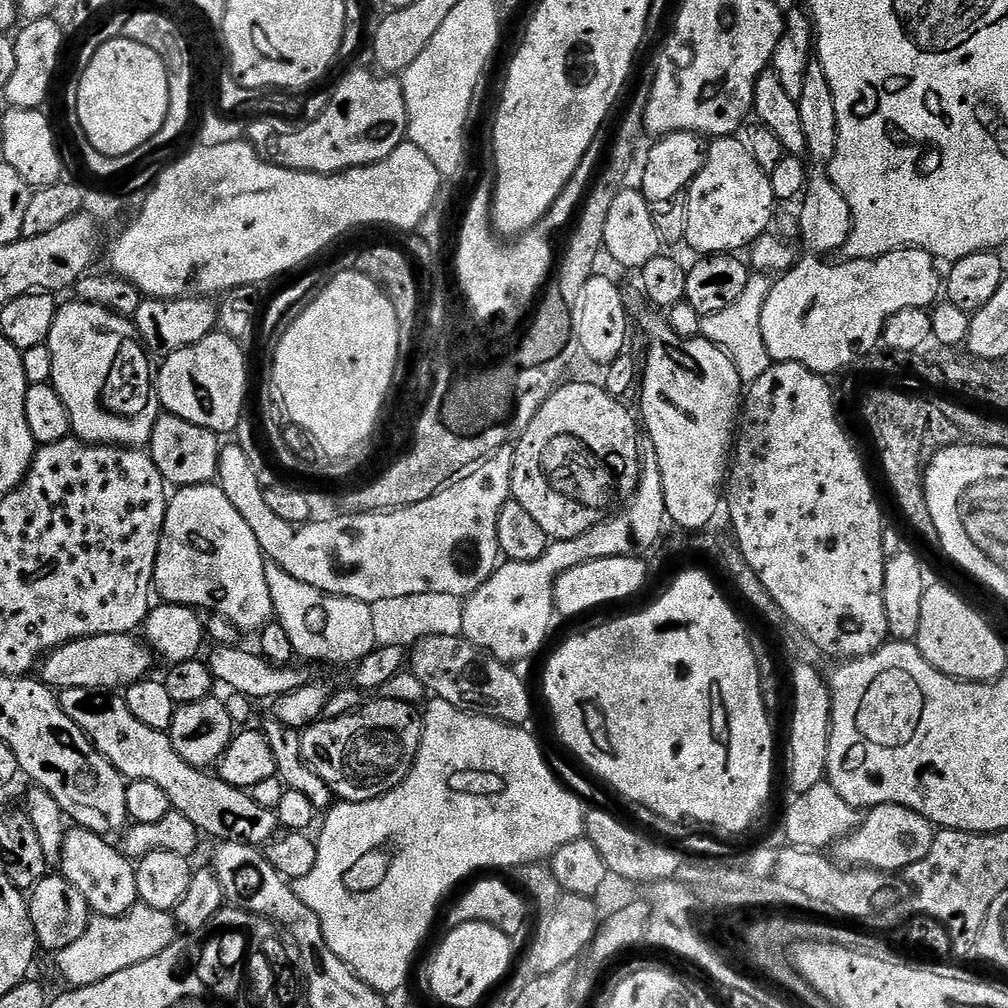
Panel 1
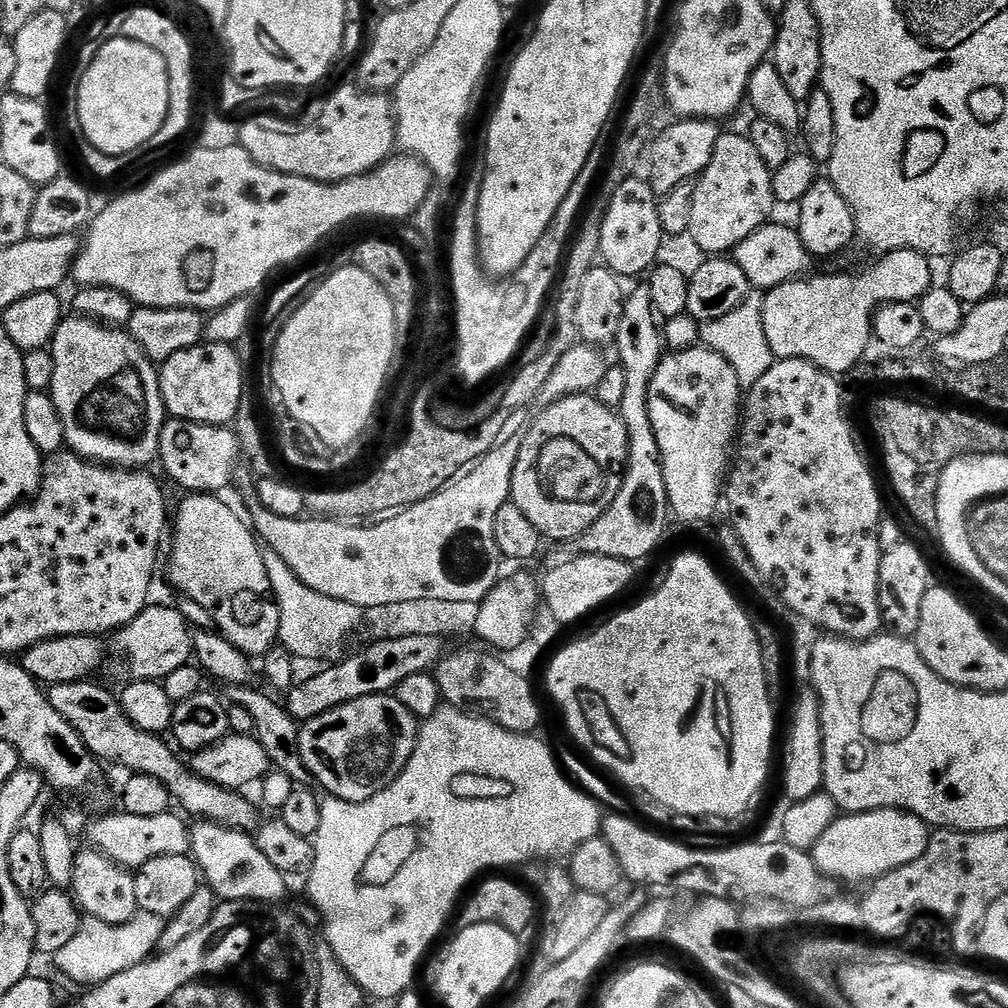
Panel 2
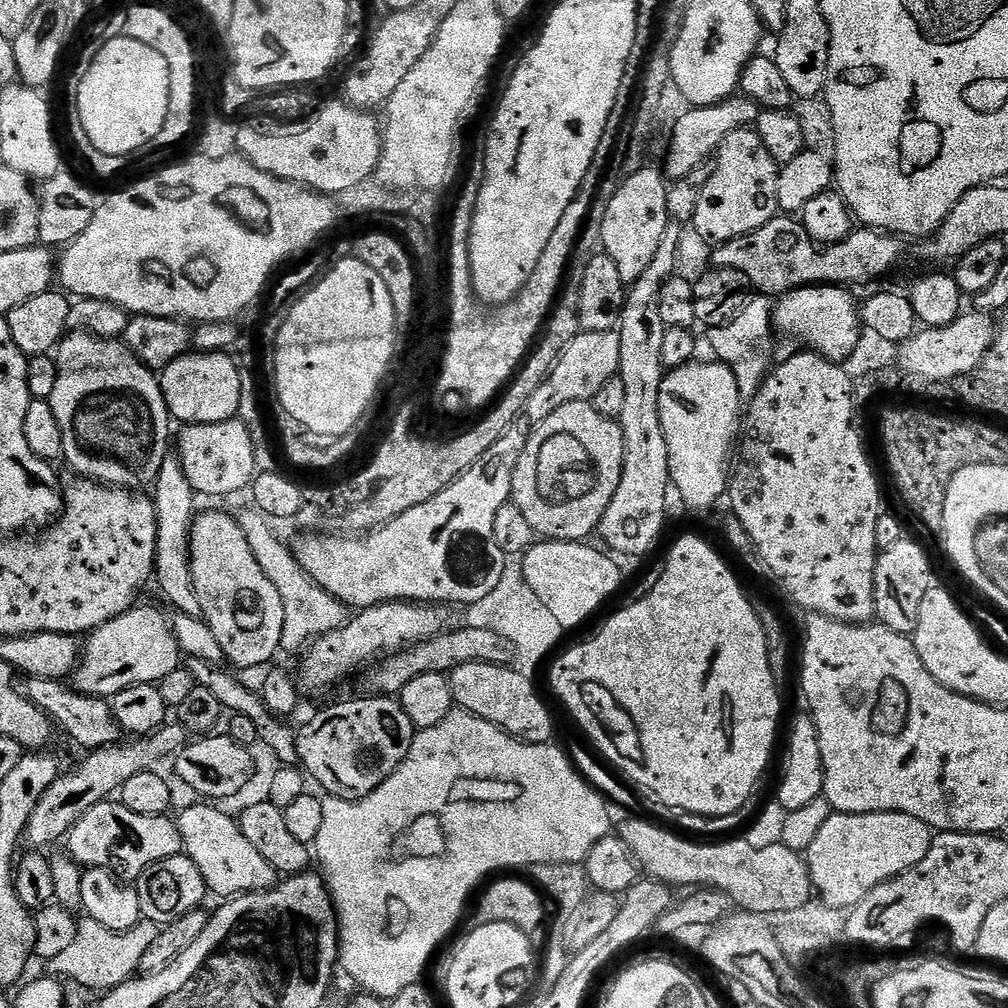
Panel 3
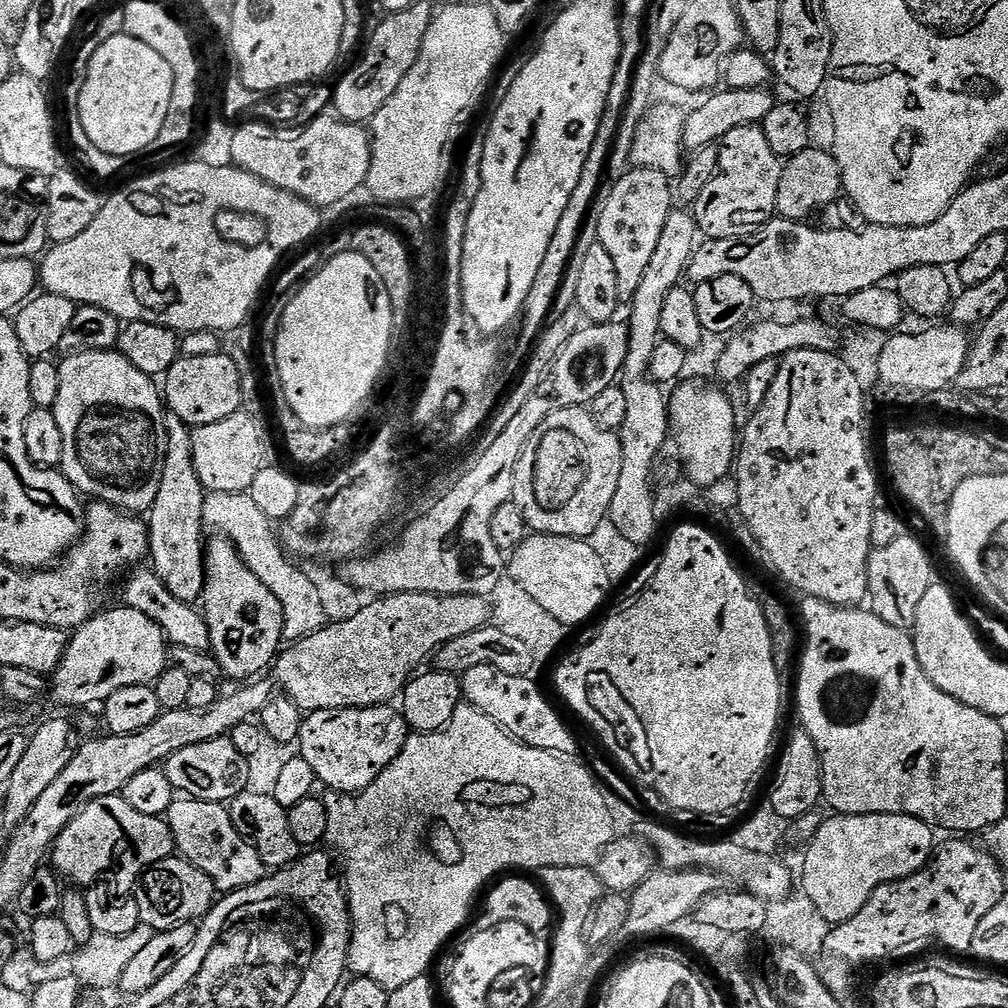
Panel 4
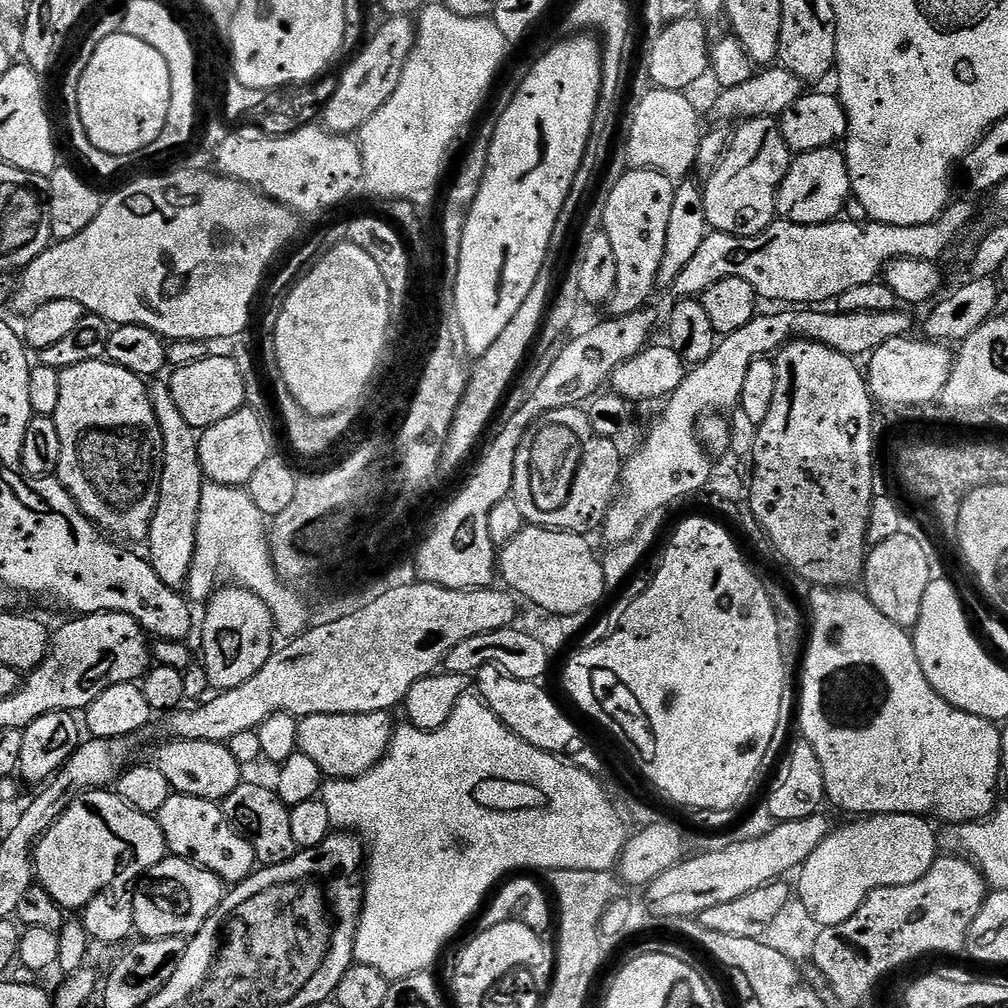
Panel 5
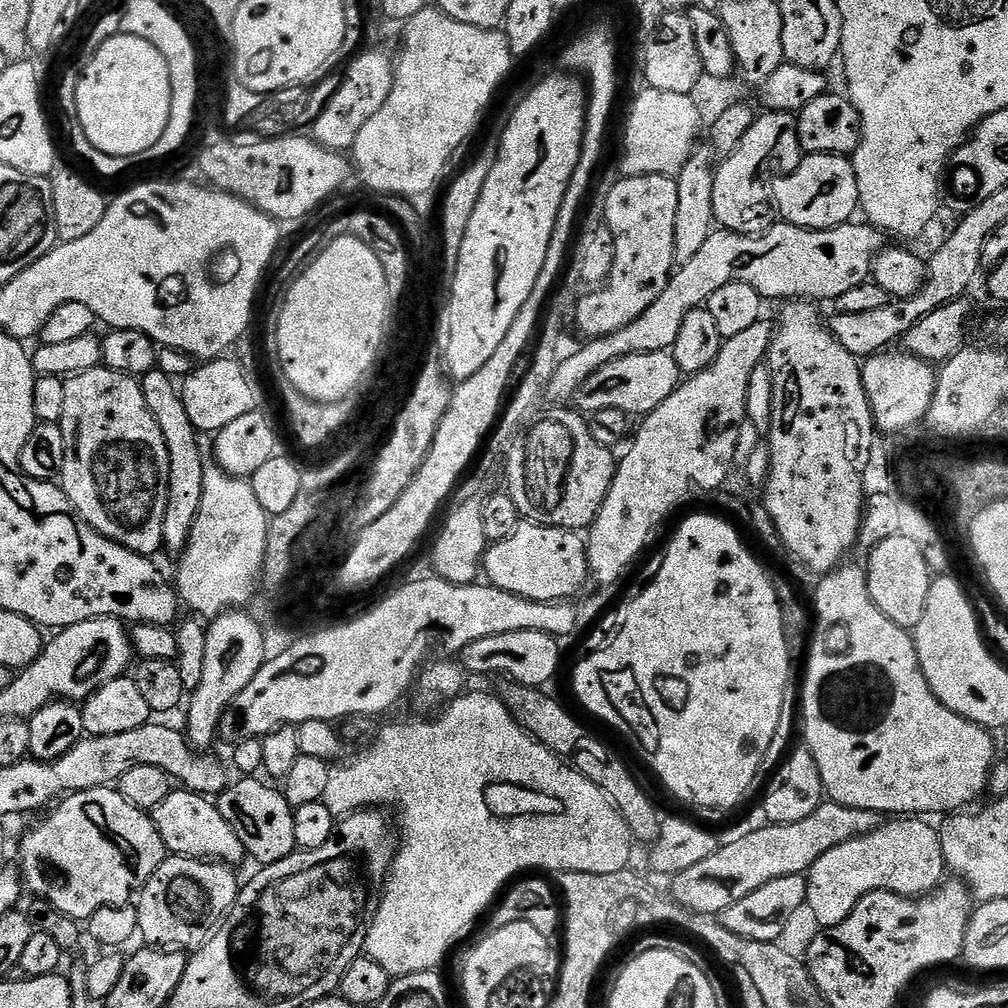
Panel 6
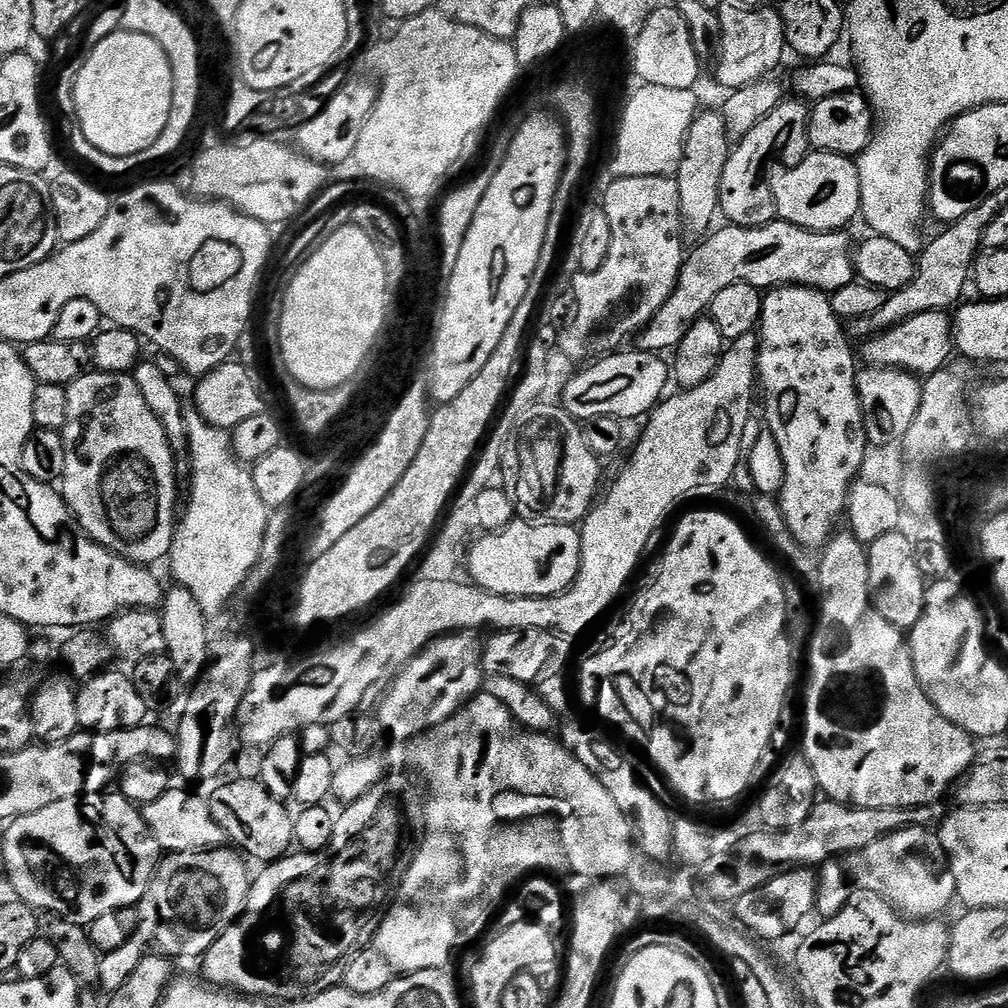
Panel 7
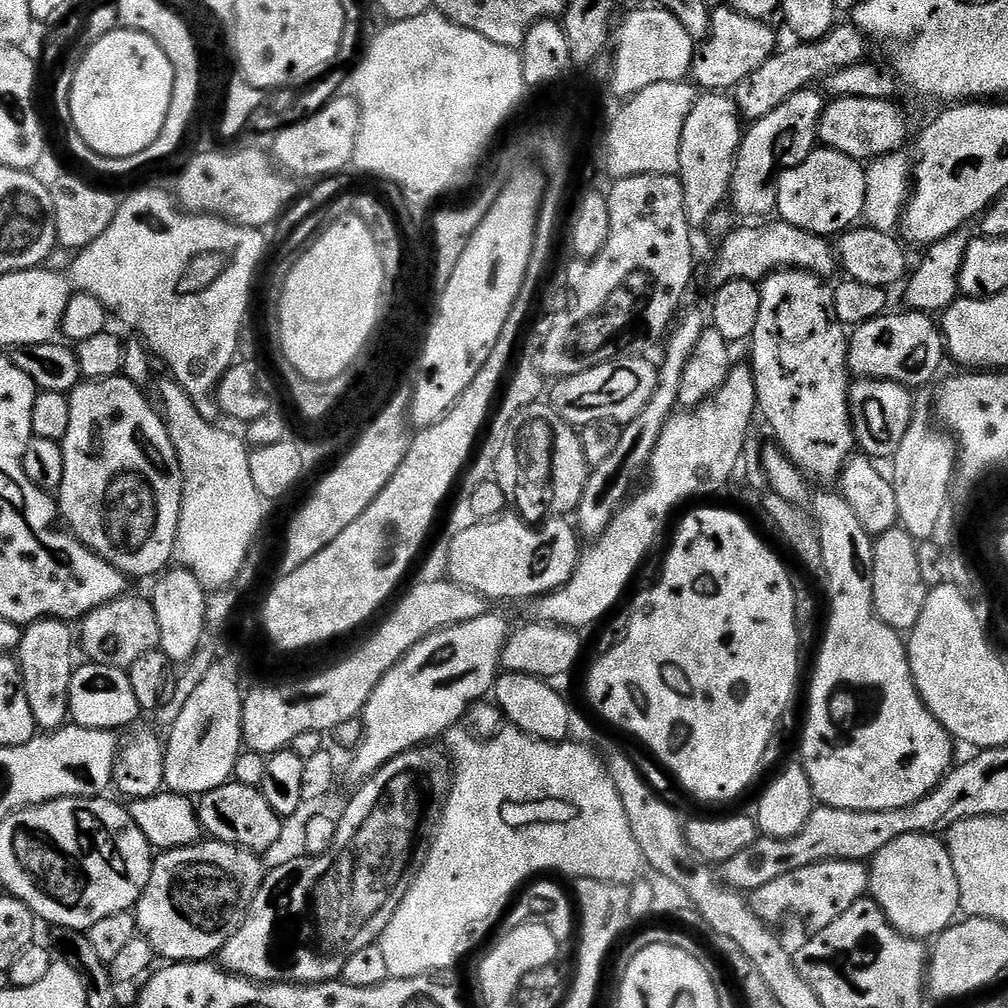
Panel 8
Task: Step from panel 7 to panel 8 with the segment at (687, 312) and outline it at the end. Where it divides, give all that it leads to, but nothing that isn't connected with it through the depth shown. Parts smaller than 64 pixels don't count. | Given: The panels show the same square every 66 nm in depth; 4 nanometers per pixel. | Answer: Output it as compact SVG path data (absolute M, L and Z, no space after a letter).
M772 222L761 223L764 224L761 228L737 227L719 241L720 249L712 264L713 285L719 286L731 280L760 282L781 268L802 268L821 278L828 278L832 271L837 271L836 249L825 237L798 230L783 222L768 223Z

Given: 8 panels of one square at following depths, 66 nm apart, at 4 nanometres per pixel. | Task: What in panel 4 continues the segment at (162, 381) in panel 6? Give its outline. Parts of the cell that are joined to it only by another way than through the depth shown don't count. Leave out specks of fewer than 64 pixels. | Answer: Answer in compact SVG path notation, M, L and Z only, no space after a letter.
M168 412L165 415L166 430L166 462L162 466L162 486L158 486L158 498L154 498L152 507L146 516L148 525L148 556L150 567L157 578L174 594L174 598L182 598L182 602L195 605L204 594L204 554L206 551L206 525L204 523L204 497L206 490L198 478L198 470L194 470L194 442L192 428L178 418L178 414Z

